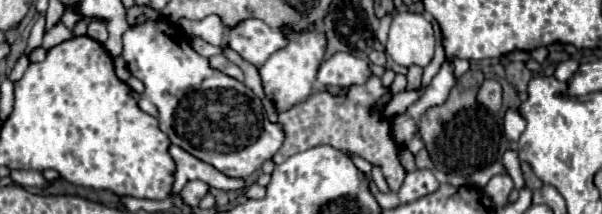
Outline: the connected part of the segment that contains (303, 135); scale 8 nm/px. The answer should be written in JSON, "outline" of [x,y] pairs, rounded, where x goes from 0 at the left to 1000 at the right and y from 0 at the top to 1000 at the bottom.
{"outline":[[[615,355],[605,393],[585,393],[578,411],[578,439],[561,449],[548,439],[545,421],[522,430],[508,467],[488,486],[482,514],[465,523],[462,561],[468,570],[475,607],[475,664],[462,701],[462,720],[452,738],[455,766],[468,766],[485,720],[515,701],[522,682],[545,673],[578,729],[591,720],[605,748],[611,748],[618,776],[628,776],[648,869],[651,897],[658,897],[674,822],[671,776],[664,766],[664,682],[654,664],[651,636],[651,551],[641,542],[638,495],[631,495],[628,523],[621,505],[631,486],[631,467],[648,439],[648,411],[635,393],[628,355]]]}

